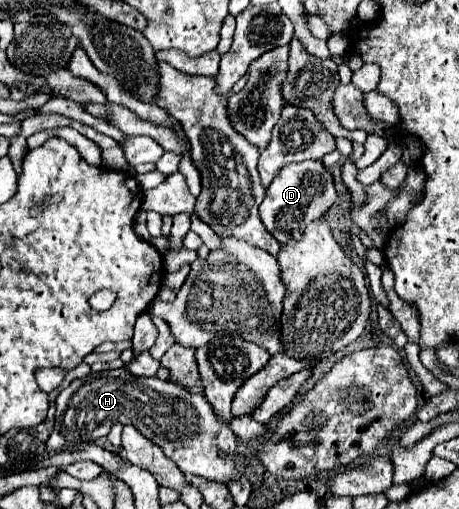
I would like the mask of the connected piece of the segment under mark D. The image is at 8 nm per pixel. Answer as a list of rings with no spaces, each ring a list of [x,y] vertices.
[[[305,160],[299,164],[283,166],[279,170],[271,186],[267,188],[267,196],[259,206],[259,214],[269,234],[277,242],[287,244],[289,240],[301,240],[307,224],[325,216],[325,212],[333,206],[333,202],[335,202],[335,188],[327,168],[317,160]]]

